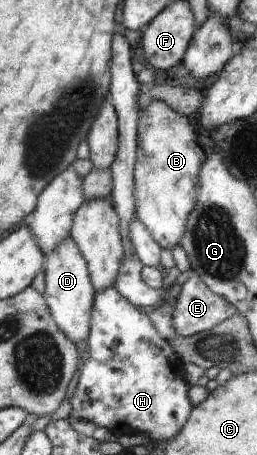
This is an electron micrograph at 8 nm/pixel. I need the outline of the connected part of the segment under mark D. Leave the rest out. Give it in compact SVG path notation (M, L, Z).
M70 235L65 243L55 252L46 255L45 270L47 286L44 295L48 297L49 306L57 324L64 329L69 340L85 342L91 335L92 311L95 309L96 292L85 258L81 256L76 241Z

